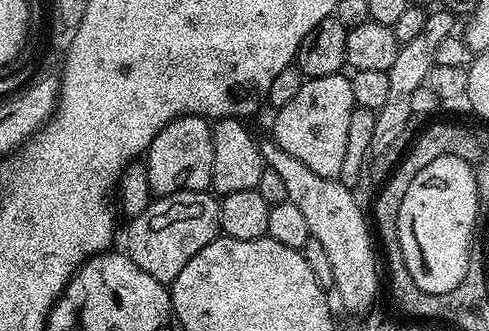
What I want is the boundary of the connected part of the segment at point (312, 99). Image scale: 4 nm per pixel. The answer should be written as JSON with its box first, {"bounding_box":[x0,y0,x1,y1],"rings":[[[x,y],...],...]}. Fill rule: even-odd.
{"bounding_box":[273,74,354,179],"rings":[[[345,74],[306,79],[300,93],[288,105],[277,108],[273,142],[292,153],[292,157],[304,161],[320,177],[338,179],[344,165],[344,149],[348,149],[348,121],[352,121],[354,109],[352,85]]]}

